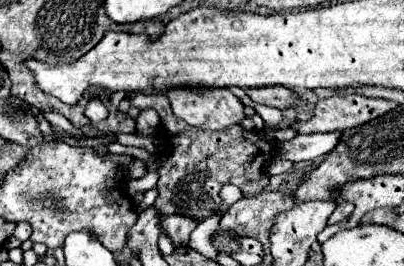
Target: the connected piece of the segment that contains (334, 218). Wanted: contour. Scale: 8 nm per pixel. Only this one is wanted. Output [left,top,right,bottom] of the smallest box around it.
[328,203,352,223]

